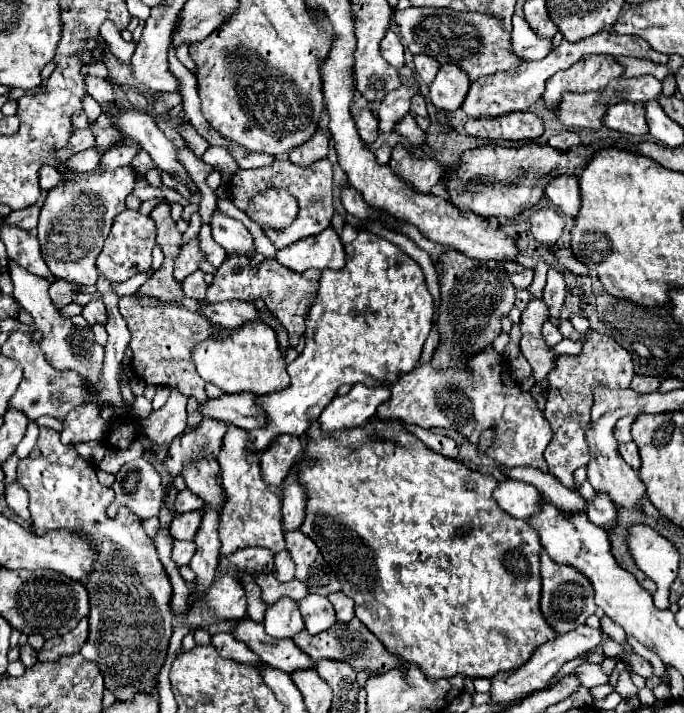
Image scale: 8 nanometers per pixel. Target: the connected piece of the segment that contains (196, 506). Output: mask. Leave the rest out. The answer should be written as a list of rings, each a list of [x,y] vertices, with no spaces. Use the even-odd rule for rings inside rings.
[[[182,490],[182,492],[178,494],[178,500],[176,500],[176,510],[178,510],[180,514],[200,510],[202,506],[204,506],[204,500],[202,500],[200,496],[192,494],[190,490]]]

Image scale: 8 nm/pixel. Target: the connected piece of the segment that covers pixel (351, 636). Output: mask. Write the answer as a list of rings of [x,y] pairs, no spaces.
[[[352,618],[350,622],[338,622],[330,630],[318,634],[318,636],[312,636],[306,630],[302,630],[292,640],[314,662],[320,660],[320,658],[336,658],[336,660],[350,662],[354,670],[366,670],[366,672],[376,672],[376,674],[384,674],[392,668],[402,666],[402,660],[398,656],[390,654],[386,648],[382,648],[380,640],[364,624],[360,624],[356,618]]]

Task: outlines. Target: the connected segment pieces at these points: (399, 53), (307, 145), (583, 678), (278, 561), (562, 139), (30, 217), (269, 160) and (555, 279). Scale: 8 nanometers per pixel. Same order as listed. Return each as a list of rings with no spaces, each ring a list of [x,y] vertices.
[[[388,30],[386,36],[382,38],[380,50],[382,50],[384,60],[390,62],[396,70],[402,70],[404,68],[404,46],[402,46],[400,38],[392,30]]]
[[[318,128],[316,134],[310,136],[310,140],[306,140],[304,144],[296,146],[290,152],[290,160],[294,164],[298,164],[298,166],[308,166],[308,164],[312,164],[316,160],[326,158],[326,154],[328,154],[328,140],[330,140],[328,134],[322,128]]]
[[[582,664],[582,666],[578,666],[574,670],[574,674],[580,676],[580,682],[586,688],[608,684],[610,682],[610,674],[600,664]]]
[[[284,549],[275,555],[274,573],[279,582],[286,583],[294,579],[295,565],[289,552]]]
[[[564,130],[564,132],[558,132],[554,134],[548,144],[552,148],[558,148],[558,150],[568,150],[568,148],[574,148],[574,146],[580,146],[580,136],[576,132],[570,132],[570,130]]]
[[[46,194],[40,196],[40,200],[24,210],[18,210],[18,212],[10,212],[10,216],[6,216],[8,224],[16,224],[16,226],[22,226],[26,230],[34,230],[36,228],[36,222],[38,222],[38,214],[40,214],[40,208],[44,206],[44,200],[46,200]]]
[[[232,148],[232,158],[240,164],[240,168],[266,168],[276,160],[276,156],[256,156],[252,152],[244,152],[242,148]]]
[[[550,266],[550,270],[548,270],[548,282],[544,286],[544,302],[550,306],[550,320],[558,320],[564,296],[566,296],[564,274],[558,268]]]

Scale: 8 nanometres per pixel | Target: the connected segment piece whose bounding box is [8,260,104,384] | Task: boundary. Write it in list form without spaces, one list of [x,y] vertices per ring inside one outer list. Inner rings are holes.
[[[8,260],[8,270],[10,270],[10,274],[12,274],[10,278],[14,282],[14,294],[12,296],[16,298],[16,302],[22,308],[26,308],[32,314],[38,330],[42,332],[44,338],[42,338],[40,346],[44,348],[48,362],[58,370],[68,370],[68,368],[76,370],[78,374],[86,376],[94,384],[96,372],[100,372],[100,364],[104,360],[104,348],[100,344],[96,344],[92,330],[84,330],[84,328],[60,318],[58,310],[52,308],[52,304],[48,300],[48,288],[52,284],[48,278],[42,278],[42,276],[28,272],[20,264],[16,264],[16,260]]]

